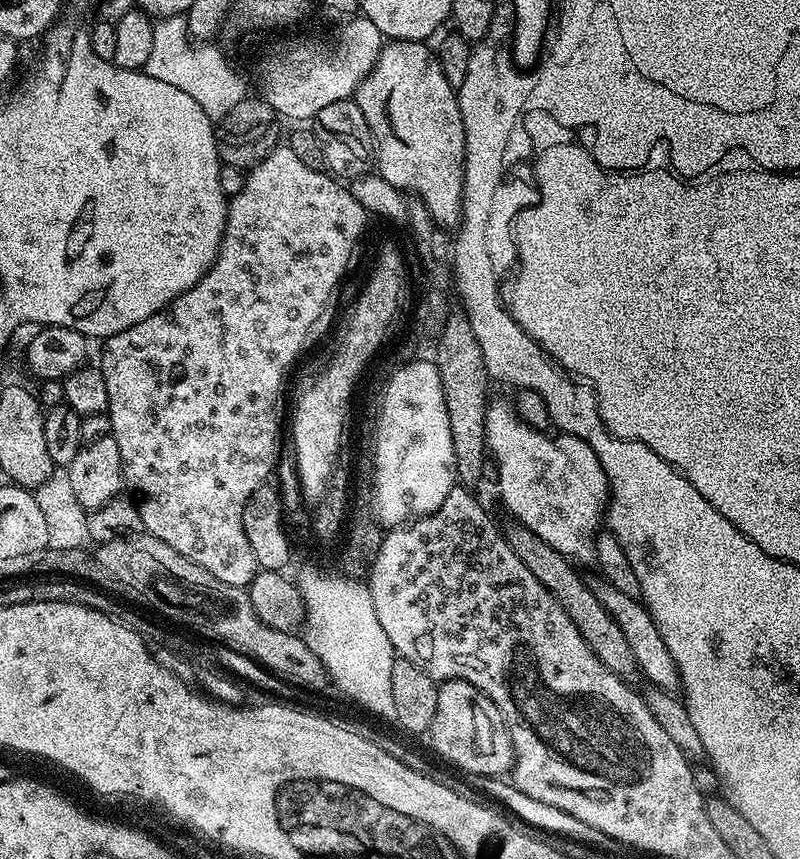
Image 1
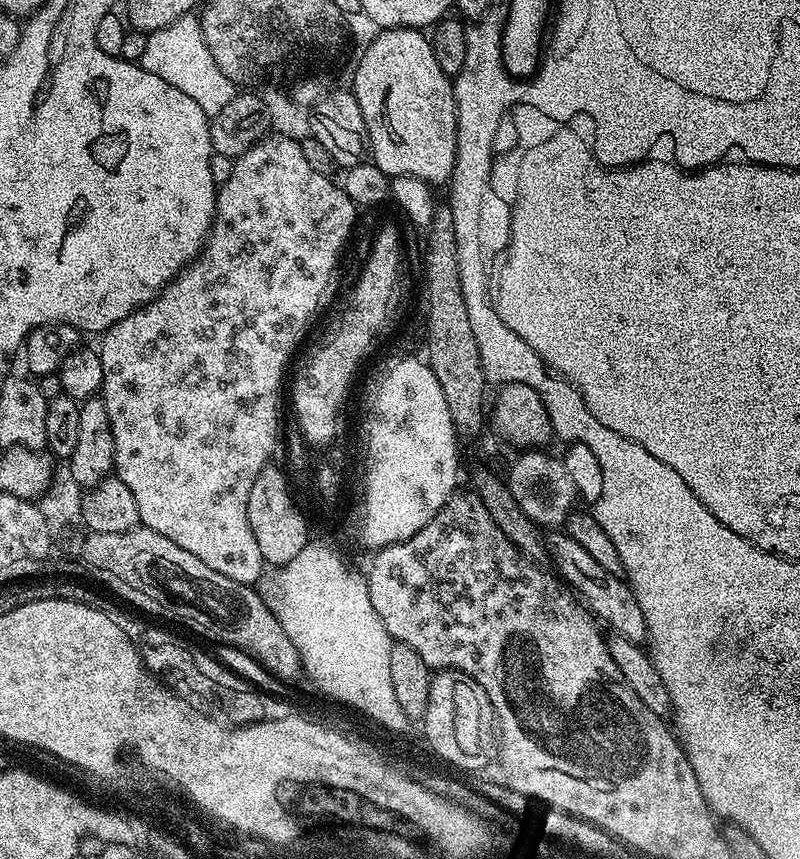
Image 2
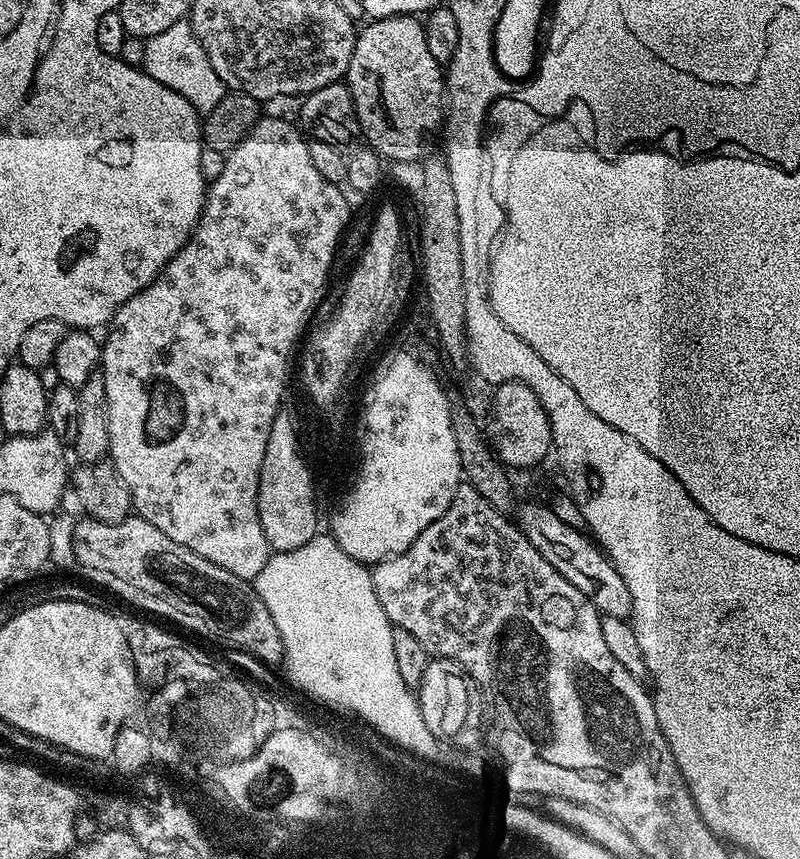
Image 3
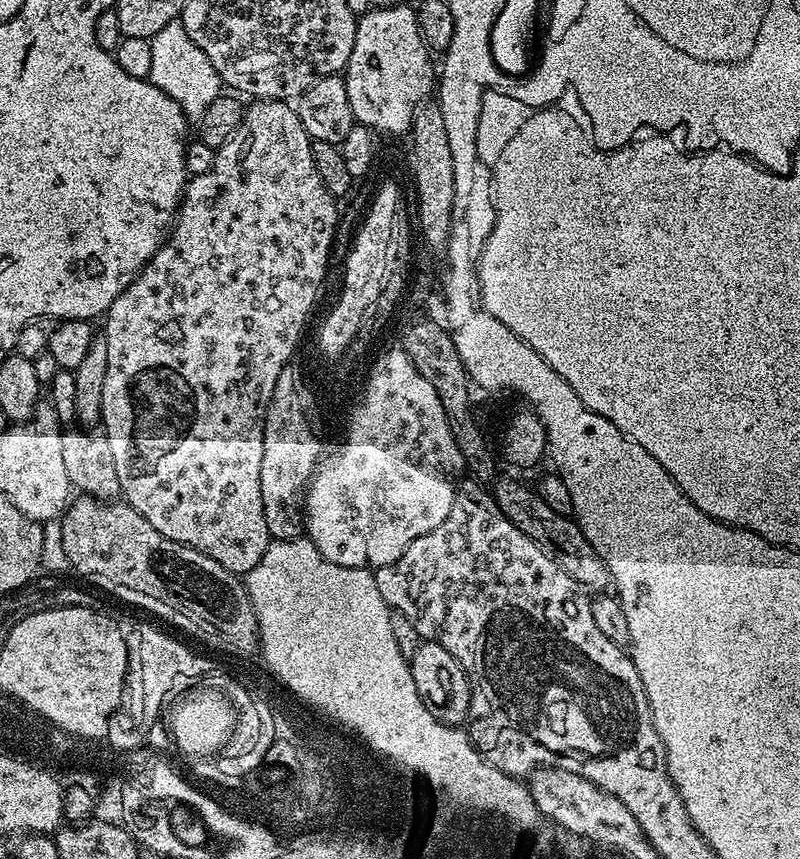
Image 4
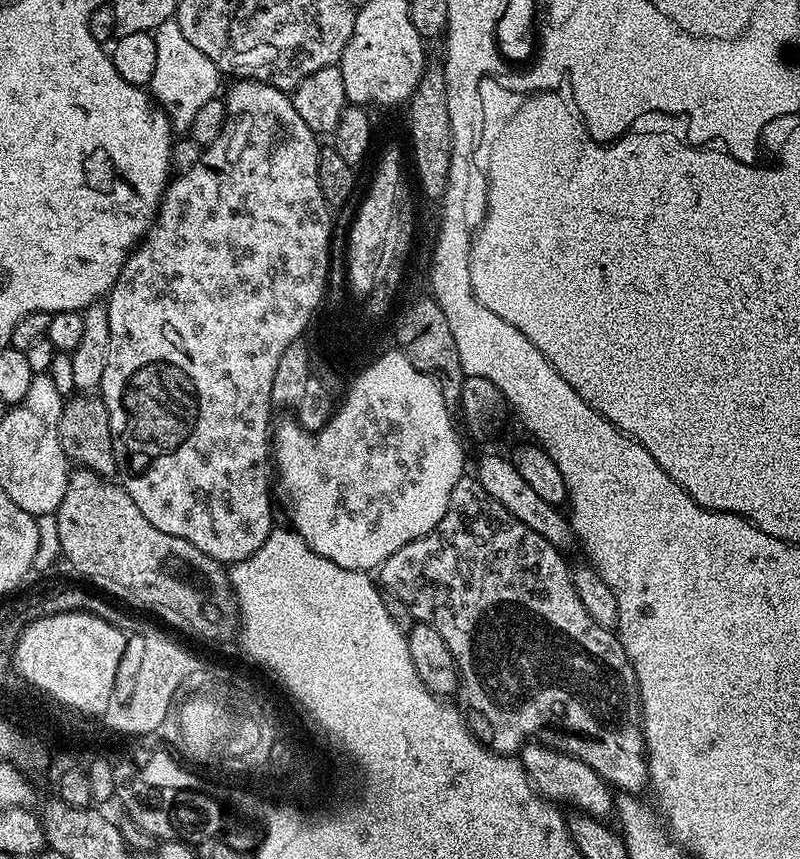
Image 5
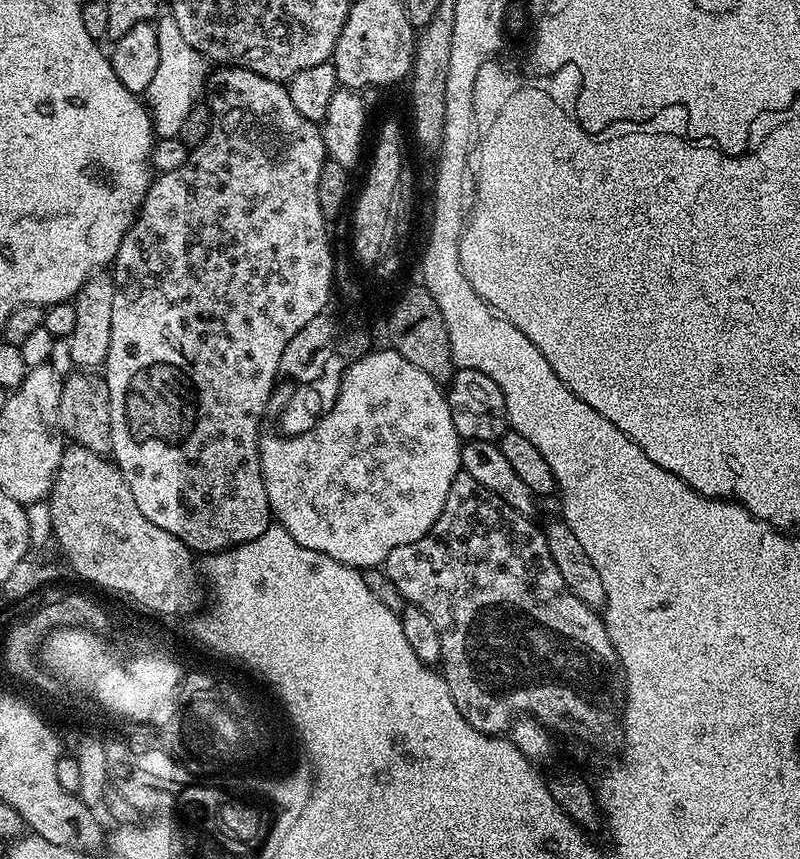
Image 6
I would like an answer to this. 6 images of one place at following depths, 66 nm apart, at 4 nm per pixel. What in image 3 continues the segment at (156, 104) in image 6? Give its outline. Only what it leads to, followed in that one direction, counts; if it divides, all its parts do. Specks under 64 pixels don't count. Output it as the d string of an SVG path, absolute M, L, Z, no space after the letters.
M187 19L174 22L174 26L162 30L162 34L154 34L144 40L142 68L150 74L150 78L154 78L154 82L162 82L162 86L170 86L170 90L182 94L182 98L194 105L200 114L214 110L214 106L222 102L226 91L222 78L214 74L214 66L210 66L210 58L206 58L206 50L202 50Z

